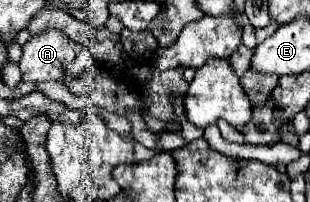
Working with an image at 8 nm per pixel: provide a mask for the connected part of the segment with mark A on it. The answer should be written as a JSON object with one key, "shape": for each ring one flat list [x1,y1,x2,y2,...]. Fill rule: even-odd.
{"shape":[[47,27,45,31,33,35,23,45,23,55,19,59,19,69,23,73,25,83,37,83,37,81,61,81,63,69,69,71,73,77,79,77,89,67,93,67,93,57,87,49,77,45,73,39,69,39,63,31,55,27]]}

